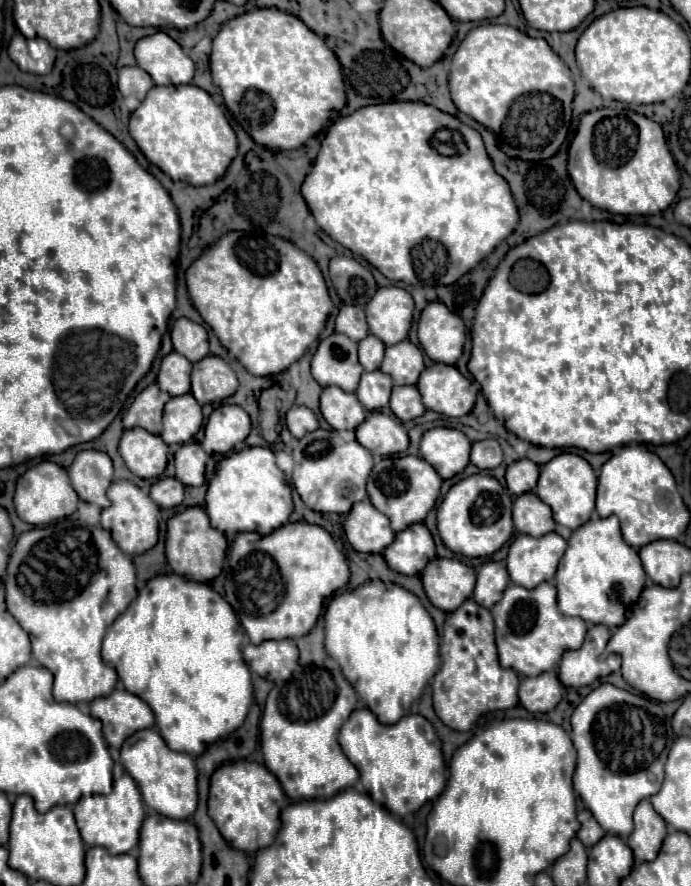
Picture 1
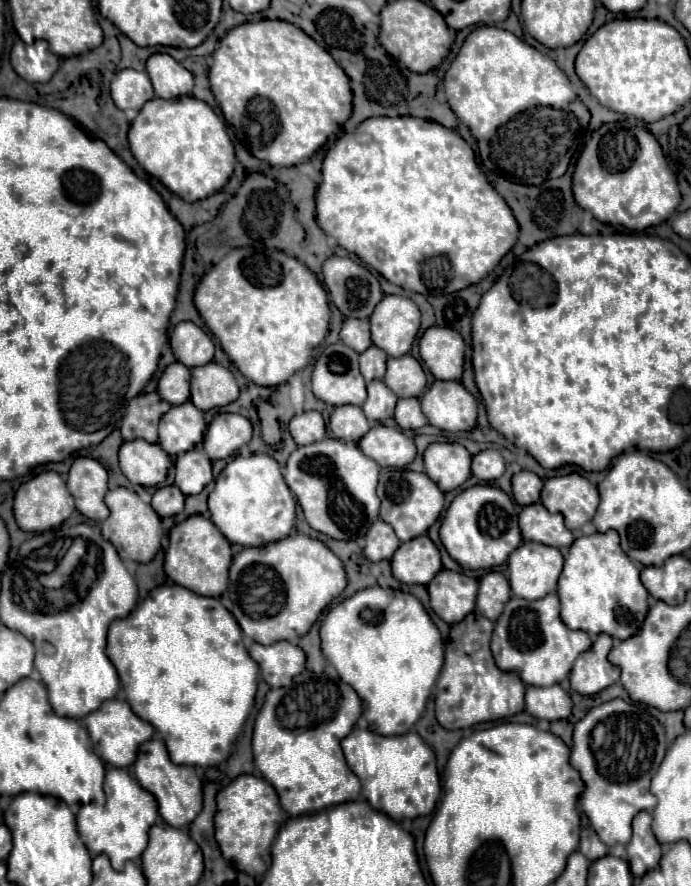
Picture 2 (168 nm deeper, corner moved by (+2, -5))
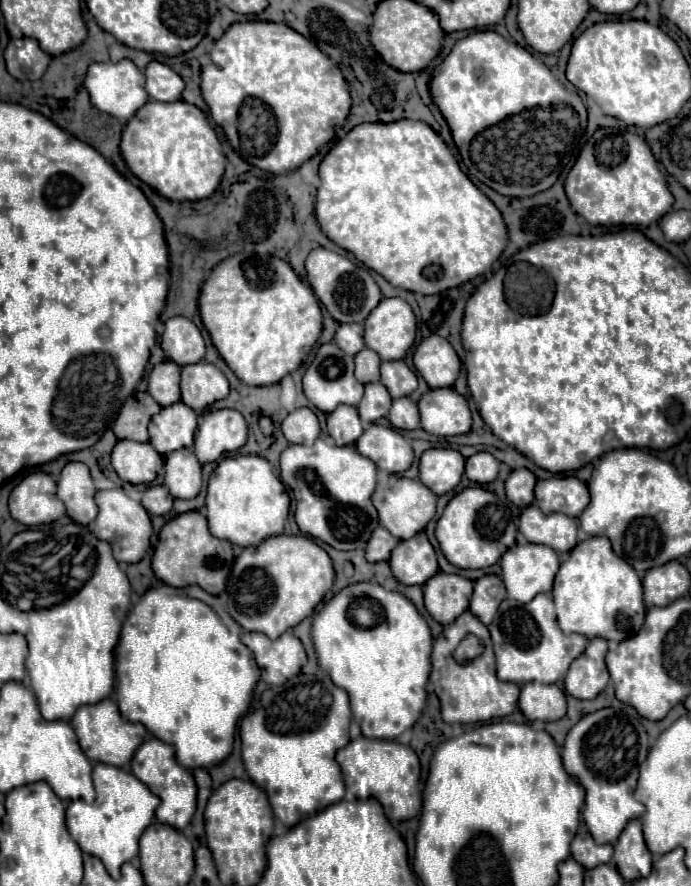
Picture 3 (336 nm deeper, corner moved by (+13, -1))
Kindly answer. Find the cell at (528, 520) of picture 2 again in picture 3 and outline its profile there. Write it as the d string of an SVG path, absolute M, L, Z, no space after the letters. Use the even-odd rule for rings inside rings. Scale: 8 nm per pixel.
M535 505L521 513L519 531L529 543L549 545L557 553L569 553L577 545L575 519L561 513L545 515Z

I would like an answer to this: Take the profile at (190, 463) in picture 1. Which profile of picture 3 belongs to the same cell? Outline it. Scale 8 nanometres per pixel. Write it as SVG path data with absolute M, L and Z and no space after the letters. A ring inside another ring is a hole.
M181 449L181 451L173 451L165 457L165 487L169 489L169 493L177 499L193 499L197 497L199 489L201 489L201 463L197 463L197 457L193 453L193 449Z

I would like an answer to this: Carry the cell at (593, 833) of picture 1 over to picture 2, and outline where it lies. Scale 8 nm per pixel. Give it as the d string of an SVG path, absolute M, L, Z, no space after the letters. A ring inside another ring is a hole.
M584 827L580 831L580 853L586 855L590 861L592 859L600 859L600 855L608 853L608 847L598 839L596 831L592 831L590 827Z

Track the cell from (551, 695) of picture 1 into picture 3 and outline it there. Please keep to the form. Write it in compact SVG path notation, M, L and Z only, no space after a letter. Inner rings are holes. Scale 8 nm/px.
M533 681L523 685L519 709L531 721L555 721L567 713L567 699L557 685L543 685Z

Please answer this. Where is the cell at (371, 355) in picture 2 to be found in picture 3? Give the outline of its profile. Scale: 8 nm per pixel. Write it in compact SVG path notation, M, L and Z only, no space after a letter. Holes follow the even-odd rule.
M363 349L361 355L355 355L355 377L365 385L365 383L373 383L379 381L379 365L381 359L375 351L371 349Z

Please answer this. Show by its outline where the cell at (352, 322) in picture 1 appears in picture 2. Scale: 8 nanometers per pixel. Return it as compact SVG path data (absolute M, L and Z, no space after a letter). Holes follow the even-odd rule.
M344 319L340 341L348 347L352 347L356 353L366 351L372 345L370 339L370 323L368 319Z

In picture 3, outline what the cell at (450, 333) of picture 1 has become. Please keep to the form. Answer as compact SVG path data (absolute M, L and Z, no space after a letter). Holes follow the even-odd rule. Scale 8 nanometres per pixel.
M431 335L417 345L413 365L431 389L453 387L461 371L461 361L457 353L449 345L449 341L441 339L439 335Z

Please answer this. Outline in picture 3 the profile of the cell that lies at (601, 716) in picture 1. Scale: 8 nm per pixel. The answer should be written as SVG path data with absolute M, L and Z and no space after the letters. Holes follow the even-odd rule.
M601 709L595 713L585 715L567 735L565 745L563 745L563 763L569 775L573 775L587 791L585 797L585 807L583 807L583 819L597 843L615 843L617 837L621 835L623 827L631 819L639 819L645 813L645 805L635 801L633 791L637 785L637 775L639 775L639 765L645 761L645 755L649 751L649 741L647 733L641 725L641 719L627 713L627 711L617 711L617 709Z

